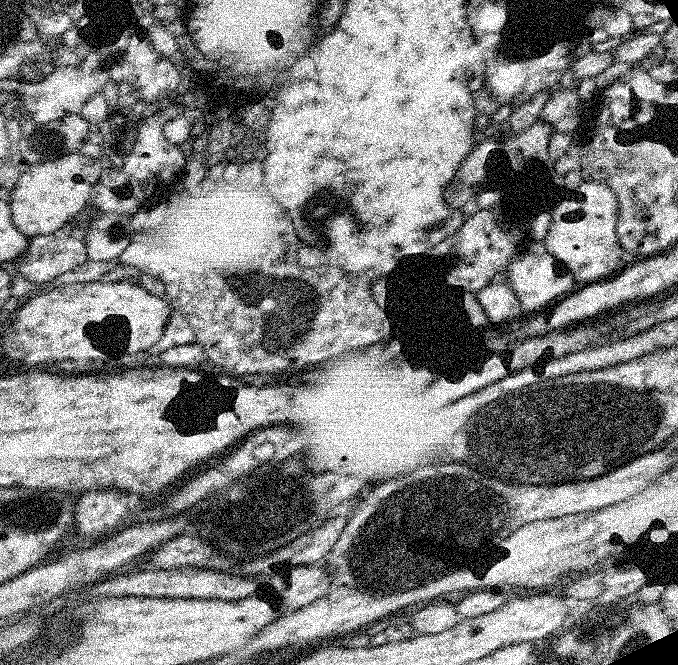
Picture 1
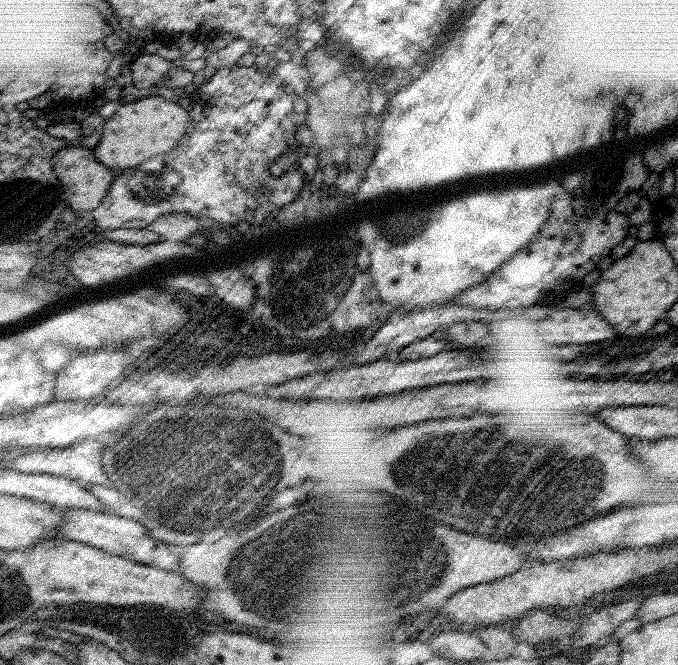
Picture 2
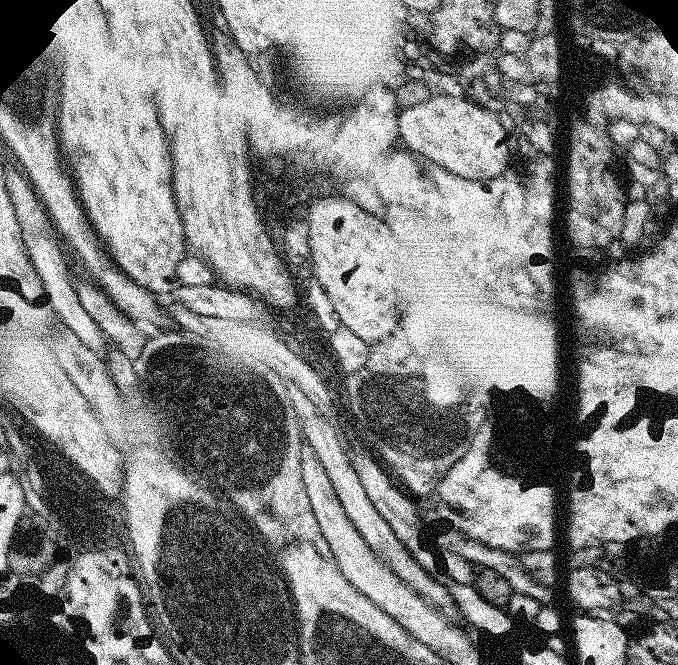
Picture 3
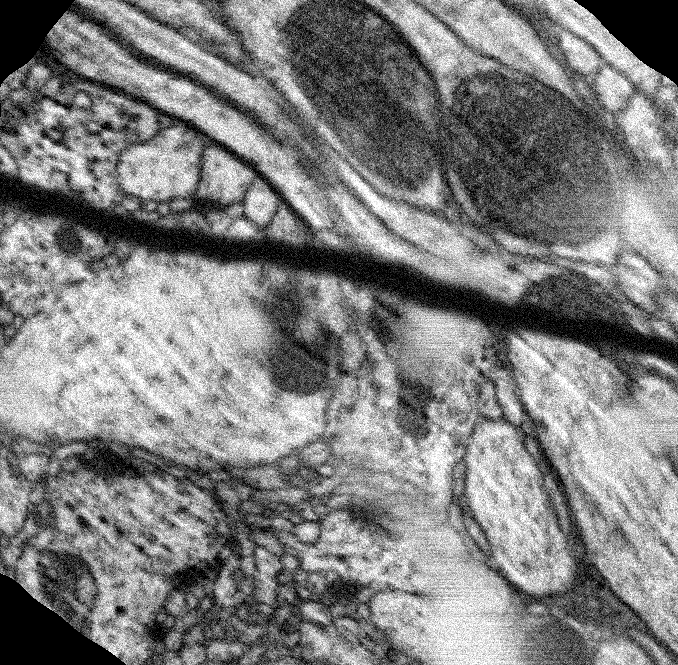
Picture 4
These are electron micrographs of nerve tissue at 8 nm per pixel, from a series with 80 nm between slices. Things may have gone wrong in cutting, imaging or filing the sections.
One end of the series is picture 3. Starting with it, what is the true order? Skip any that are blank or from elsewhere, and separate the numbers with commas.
3, 2, 4, 1

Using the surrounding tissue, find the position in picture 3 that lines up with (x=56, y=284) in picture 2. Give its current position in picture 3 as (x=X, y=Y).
(x=283, y=189)

